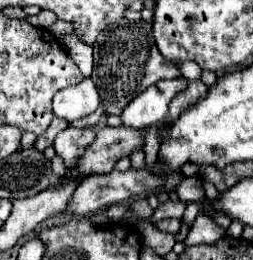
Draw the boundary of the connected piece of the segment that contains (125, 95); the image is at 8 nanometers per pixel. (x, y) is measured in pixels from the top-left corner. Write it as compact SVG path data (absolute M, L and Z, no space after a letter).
M123 19L109 25L109 29L99 33L93 51L95 51L95 67L91 79L103 103L117 105L119 109L129 105L129 101L133 101L133 97L137 97L137 93L141 93L149 85L155 85L161 79L181 77L181 69L175 63L165 61L157 51L149 21Z

